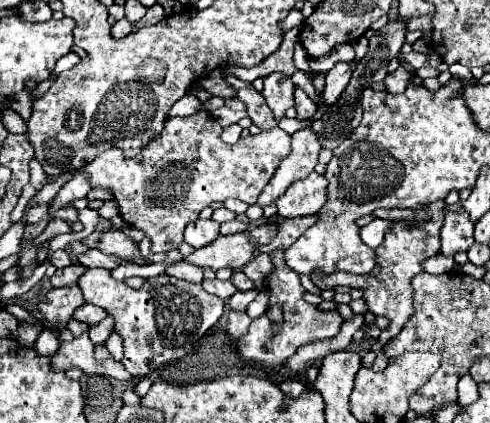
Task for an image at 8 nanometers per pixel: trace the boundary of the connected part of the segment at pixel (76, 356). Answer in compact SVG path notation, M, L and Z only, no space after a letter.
M82 333L80 337L74 337L68 343L62 343L58 351L52 355L52 369L56 371L68 371L70 367L78 367L84 373L102 373L116 379L130 379L132 375L124 369L118 361L94 361L92 357L92 341L88 333Z

